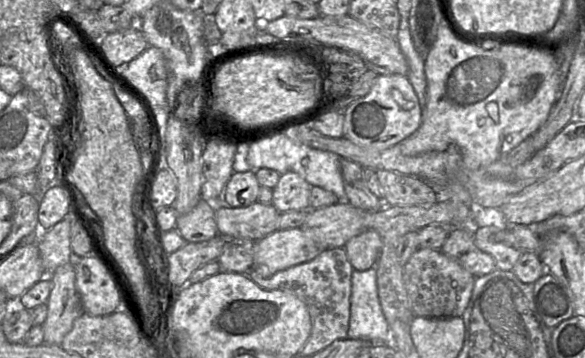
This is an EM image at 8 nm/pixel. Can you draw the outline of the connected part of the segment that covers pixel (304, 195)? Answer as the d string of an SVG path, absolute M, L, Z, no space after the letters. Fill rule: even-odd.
M295 172L280 175L273 188L272 205L280 212L310 210L311 185Z

